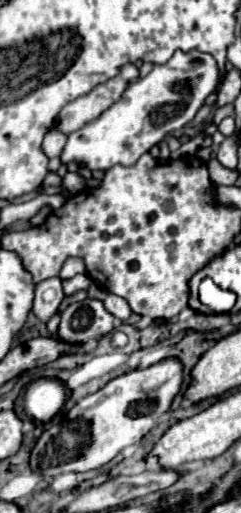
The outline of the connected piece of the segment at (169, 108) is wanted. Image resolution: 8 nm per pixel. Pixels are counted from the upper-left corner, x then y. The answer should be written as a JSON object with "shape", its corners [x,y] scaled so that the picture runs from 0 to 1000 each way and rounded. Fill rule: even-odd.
{"shape":[[[730,99],[697,123],[639,127],[606,150],[581,150],[531,166],[515,185],[398,236],[290,259],[249,302],[257,318],[357,318],[382,333],[448,333],[473,322],[556,322],[664,271],[755,251],[805,232],[855,189],[888,181],[905,150],[905,127],[863,103]]]}

